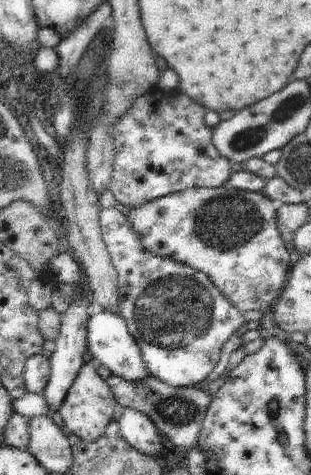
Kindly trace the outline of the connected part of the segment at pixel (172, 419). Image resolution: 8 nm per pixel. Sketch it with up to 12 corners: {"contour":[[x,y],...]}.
{"contour":[[113,374],[121,405],[152,416],[169,446],[198,446],[215,400],[202,386]]}

